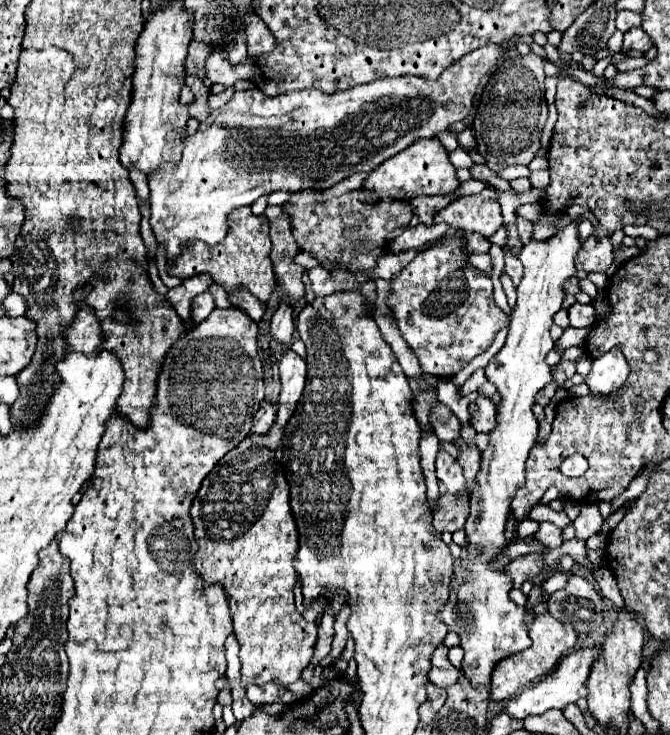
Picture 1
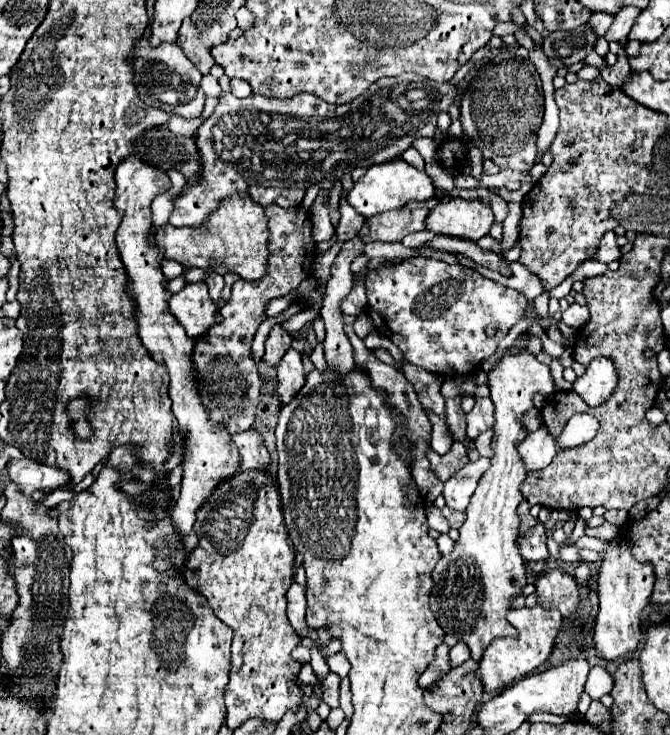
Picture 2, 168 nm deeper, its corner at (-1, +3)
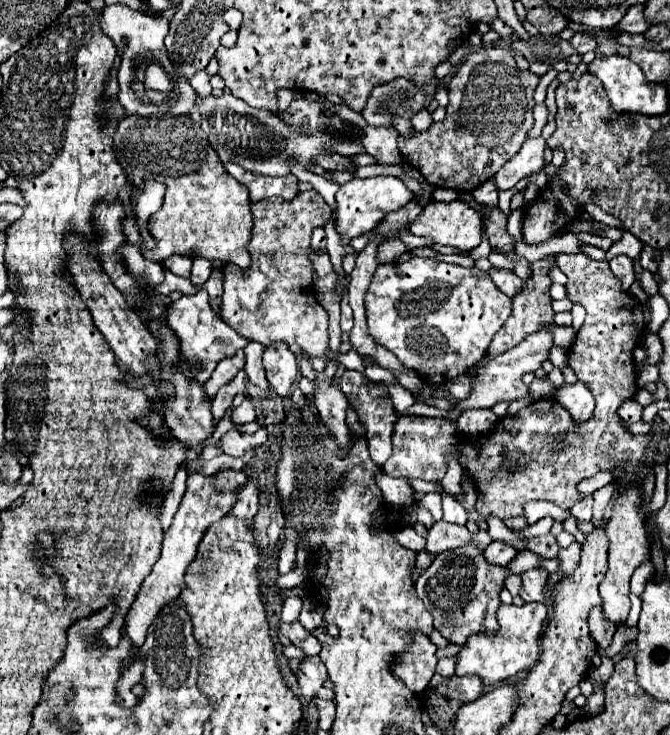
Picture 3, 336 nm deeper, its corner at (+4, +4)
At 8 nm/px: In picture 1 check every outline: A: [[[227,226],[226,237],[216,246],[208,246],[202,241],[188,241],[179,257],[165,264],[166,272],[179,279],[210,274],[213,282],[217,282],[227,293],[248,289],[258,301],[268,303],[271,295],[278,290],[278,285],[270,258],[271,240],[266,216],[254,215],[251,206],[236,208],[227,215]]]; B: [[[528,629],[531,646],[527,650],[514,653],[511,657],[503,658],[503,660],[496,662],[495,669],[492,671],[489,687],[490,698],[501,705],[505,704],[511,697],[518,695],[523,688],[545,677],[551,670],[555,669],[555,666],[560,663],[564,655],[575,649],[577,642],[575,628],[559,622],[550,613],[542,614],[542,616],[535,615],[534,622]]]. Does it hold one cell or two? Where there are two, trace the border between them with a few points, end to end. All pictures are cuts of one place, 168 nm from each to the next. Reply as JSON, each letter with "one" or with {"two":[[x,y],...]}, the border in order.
{"A":"one","B":"one"}

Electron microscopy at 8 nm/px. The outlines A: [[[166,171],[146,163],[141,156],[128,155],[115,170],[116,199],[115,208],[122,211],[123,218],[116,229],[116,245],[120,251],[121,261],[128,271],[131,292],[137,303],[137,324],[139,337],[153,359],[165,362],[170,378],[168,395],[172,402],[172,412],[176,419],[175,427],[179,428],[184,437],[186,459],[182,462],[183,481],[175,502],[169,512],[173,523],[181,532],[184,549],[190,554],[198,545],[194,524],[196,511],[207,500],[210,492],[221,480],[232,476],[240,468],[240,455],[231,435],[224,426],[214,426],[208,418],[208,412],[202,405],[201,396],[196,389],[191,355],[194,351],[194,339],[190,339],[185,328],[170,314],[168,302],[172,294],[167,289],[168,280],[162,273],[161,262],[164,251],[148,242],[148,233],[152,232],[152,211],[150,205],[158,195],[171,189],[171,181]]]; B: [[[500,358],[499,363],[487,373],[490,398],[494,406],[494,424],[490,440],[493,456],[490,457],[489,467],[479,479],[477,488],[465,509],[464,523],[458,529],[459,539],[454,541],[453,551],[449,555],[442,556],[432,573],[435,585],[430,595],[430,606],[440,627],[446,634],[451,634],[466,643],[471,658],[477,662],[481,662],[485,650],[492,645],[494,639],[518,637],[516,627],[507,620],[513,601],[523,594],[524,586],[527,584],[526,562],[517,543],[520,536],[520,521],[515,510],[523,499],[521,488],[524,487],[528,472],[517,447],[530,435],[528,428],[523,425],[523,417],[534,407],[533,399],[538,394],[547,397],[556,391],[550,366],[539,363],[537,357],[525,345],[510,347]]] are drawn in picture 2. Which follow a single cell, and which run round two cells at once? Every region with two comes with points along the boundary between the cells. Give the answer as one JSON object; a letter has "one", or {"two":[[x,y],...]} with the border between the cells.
{"A":"one","B":"one"}

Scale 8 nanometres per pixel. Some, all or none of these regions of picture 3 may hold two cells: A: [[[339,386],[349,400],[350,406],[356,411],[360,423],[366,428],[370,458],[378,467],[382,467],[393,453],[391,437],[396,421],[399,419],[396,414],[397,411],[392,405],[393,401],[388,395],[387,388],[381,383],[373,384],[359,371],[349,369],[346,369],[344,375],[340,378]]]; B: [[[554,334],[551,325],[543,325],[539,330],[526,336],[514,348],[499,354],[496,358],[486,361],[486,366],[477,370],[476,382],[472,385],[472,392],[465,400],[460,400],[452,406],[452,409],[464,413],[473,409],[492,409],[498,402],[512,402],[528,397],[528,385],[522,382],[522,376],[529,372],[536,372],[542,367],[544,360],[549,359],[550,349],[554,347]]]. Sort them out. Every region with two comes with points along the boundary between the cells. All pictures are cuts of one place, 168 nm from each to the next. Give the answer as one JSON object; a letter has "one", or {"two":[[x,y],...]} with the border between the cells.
{"A":"one","B":"one"}

